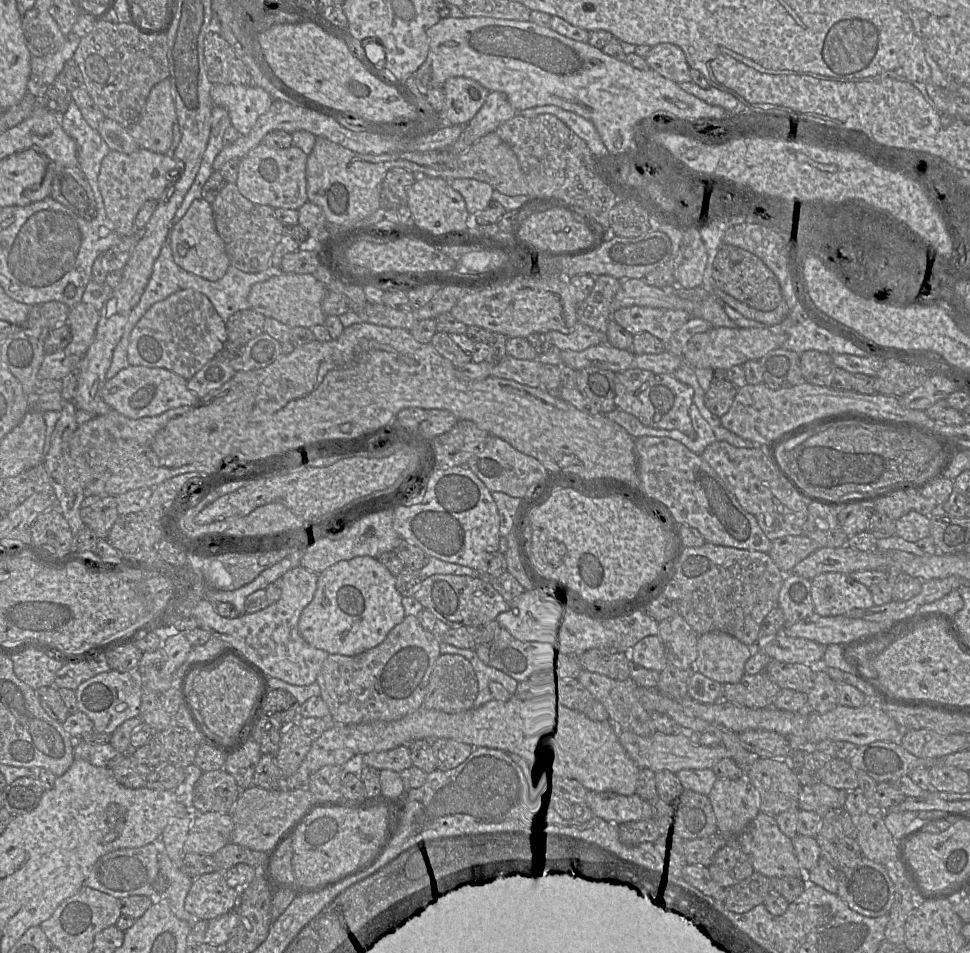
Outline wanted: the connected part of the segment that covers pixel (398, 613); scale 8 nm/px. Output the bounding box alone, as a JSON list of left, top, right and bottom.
[298,556,405,656]

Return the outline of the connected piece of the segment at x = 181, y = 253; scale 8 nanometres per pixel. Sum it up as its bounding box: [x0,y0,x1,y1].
[169,198,230,281]

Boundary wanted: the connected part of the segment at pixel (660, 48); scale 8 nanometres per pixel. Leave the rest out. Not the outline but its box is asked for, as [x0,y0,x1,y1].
[645,44,692,83]

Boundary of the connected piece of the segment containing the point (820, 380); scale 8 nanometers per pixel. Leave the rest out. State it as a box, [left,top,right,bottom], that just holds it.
[800,350,837,387]

